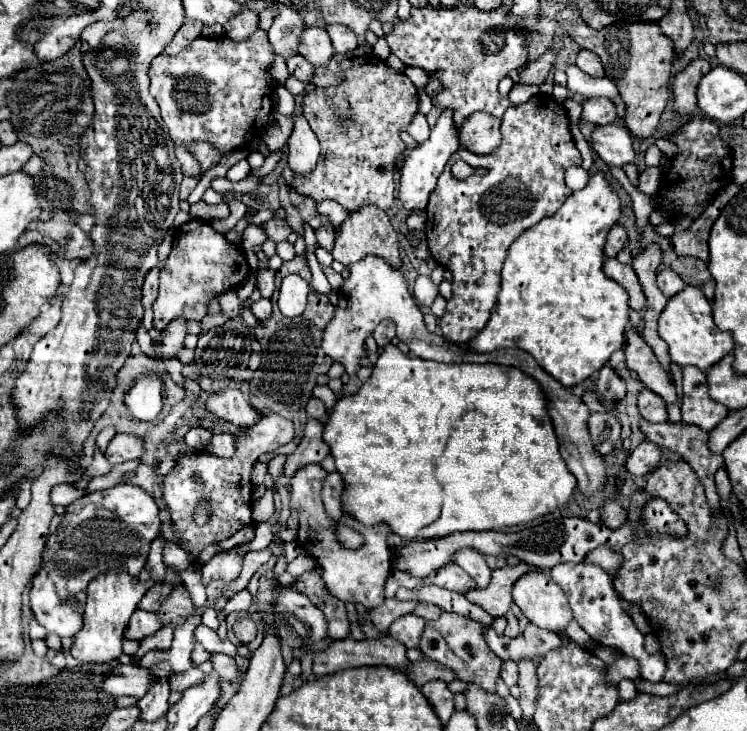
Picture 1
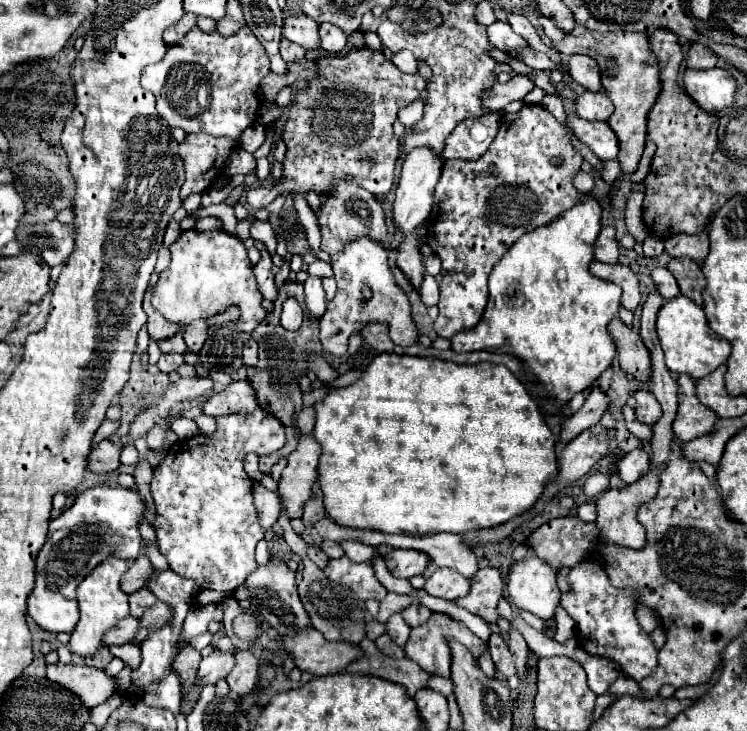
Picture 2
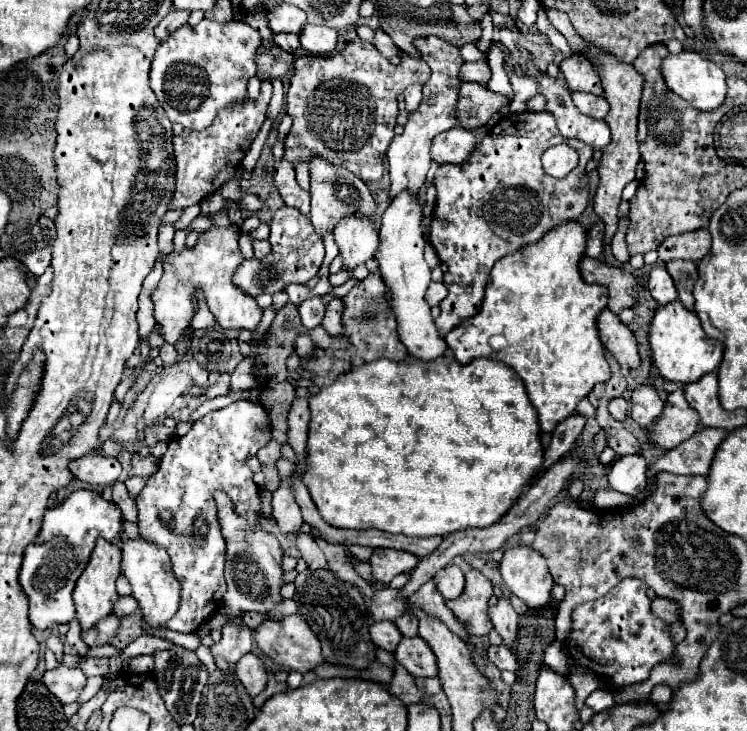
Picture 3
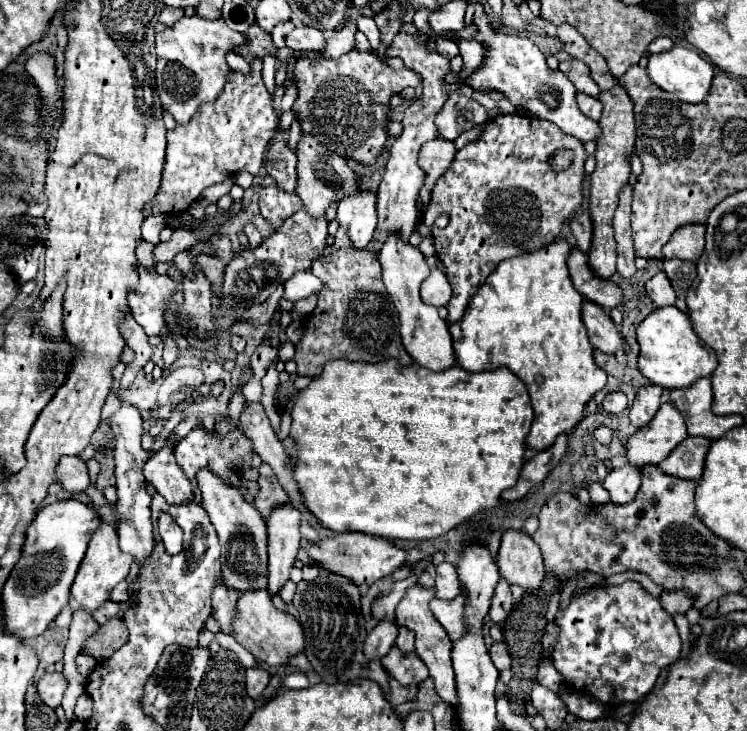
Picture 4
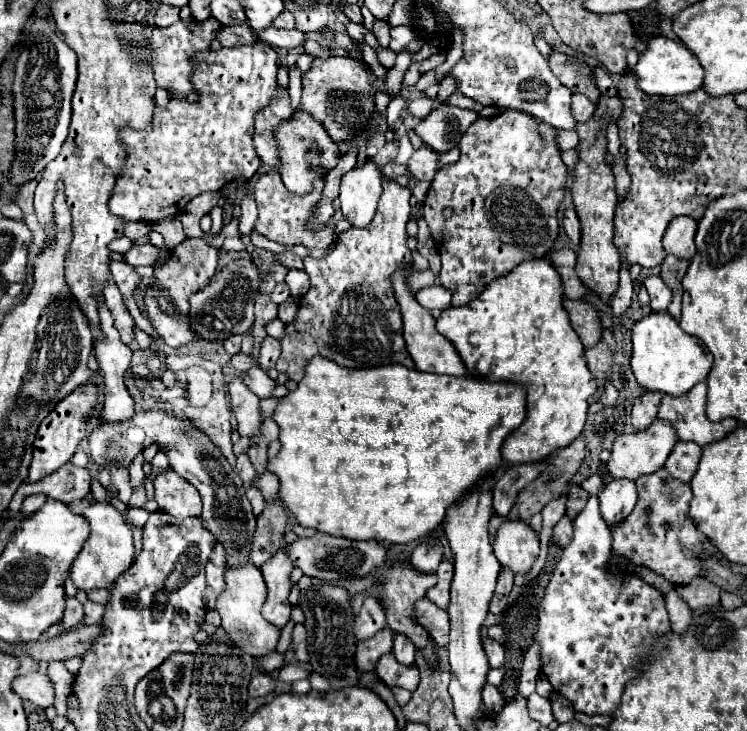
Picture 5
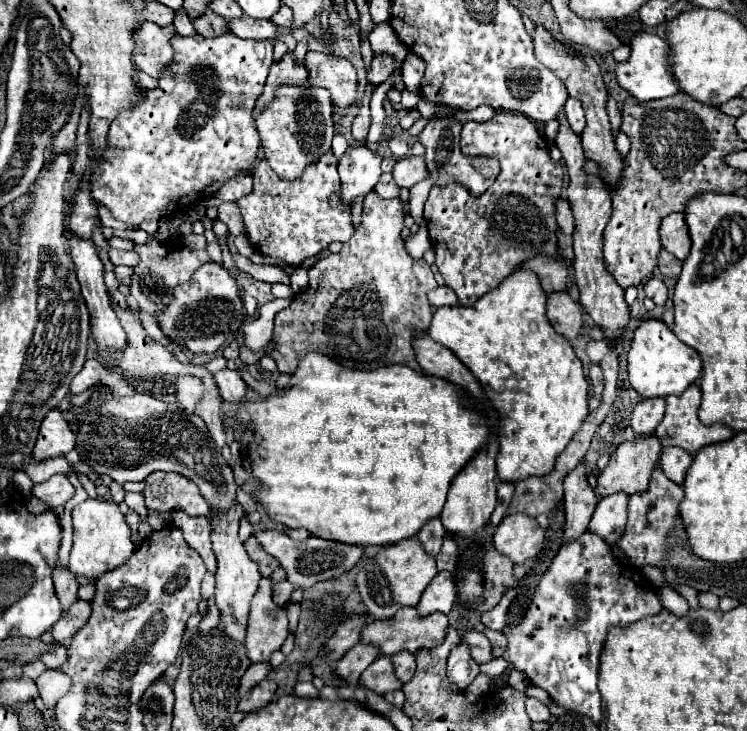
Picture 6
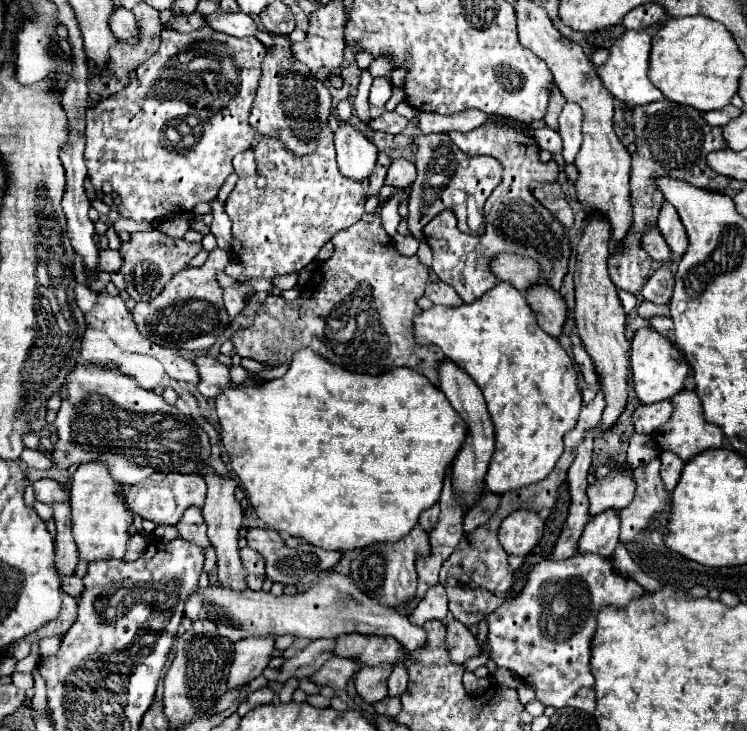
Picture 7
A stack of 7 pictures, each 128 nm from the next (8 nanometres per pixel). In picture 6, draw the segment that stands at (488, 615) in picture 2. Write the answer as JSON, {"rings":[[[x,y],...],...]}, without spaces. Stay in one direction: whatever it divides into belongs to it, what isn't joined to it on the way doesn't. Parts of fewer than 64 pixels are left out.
{"rings":[[[400,608],[392,620],[382,620],[382,622],[372,620],[372,622],[368,622],[366,628],[362,628],[362,632],[360,632],[360,642],[376,646],[380,650],[380,654],[384,654],[384,656],[394,656],[402,650],[408,650],[410,654],[416,654],[422,648],[430,650],[430,648],[442,644],[446,630],[448,630],[448,618],[440,612],[436,612],[432,616],[426,616],[426,618],[420,618],[416,608]]]}

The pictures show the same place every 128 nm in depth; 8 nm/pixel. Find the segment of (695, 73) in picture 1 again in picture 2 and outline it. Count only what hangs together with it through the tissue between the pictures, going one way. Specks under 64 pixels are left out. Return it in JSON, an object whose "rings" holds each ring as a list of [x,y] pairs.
{"rings":[[[692,40],[686,58],[688,68],[714,68],[716,62],[718,56],[708,48],[708,44],[704,44],[702,40]]]}

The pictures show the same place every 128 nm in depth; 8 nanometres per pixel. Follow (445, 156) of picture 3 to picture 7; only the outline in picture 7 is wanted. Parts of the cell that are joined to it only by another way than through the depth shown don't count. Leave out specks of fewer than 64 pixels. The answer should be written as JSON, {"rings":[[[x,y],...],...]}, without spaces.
{"rings":[[[398,158],[398,160],[392,160],[392,164],[390,164],[388,172],[386,172],[384,184],[404,190],[404,188],[412,186],[414,180],[416,180],[416,166],[414,166],[414,162],[410,162],[406,158]]]}

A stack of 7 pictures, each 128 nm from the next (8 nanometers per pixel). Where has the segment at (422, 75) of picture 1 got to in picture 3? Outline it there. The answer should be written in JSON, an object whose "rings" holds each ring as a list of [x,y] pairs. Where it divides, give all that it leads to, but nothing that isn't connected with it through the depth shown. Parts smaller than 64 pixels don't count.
{"rings":[[[376,28],[374,30],[374,40],[372,44],[376,44],[376,48],[380,48],[380,52],[386,56],[386,58],[400,58],[400,50],[396,48],[396,44],[392,44],[392,40],[388,38],[388,34],[384,34],[382,28]]]}

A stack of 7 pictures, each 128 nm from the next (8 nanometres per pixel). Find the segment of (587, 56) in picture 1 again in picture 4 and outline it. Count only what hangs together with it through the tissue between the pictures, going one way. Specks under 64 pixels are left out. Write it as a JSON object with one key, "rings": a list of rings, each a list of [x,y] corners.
{"rings":[[[570,58],[570,60],[560,60],[560,72],[566,74],[566,78],[574,84],[576,92],[584,92],[584,94],[590,94],[590,96],[598,96],[600,94],[600,88],[598,84],[590,78],[590,72],[588,72],[588,66],[576,58]]]}

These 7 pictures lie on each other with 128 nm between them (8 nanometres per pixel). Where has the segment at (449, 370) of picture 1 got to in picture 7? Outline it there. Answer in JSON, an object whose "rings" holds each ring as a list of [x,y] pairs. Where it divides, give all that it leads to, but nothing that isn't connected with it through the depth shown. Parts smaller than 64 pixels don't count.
{"rings":[[[312,350],[294,352],[290,368],[282,378],[264,380],[264,382],[244,382],[244,384],[226,388],[224,392],[220,392],[220,396],[216,396],[216,414],[220,420],[220,438],[222,438],[224,450],[232,464],[232,470],[236,472],[236,476],[240,478],[240,482],[248,494],[250,508],[256,512],[256,516],[268,528],[274,528],[276,532],[286,532],[290,536],[302,538],[304,542],[308,542],[312,546],[318,546],[324,550],[338,550],[338,552],[364,548],[374,542],[396,542],[402,536],[406,536],[412,530],[412,526],[418,522],[420,512],[438,502],[446,466],[458,454],[458,450],[464,442],[464,434],[466,434],[464,420],[458,416],[458,412],[446,400],[444,392],[438,390],[436,386],[432,386],[416,370],[394,368],[382,376],[352,374],[344,368],[336,368],[322,356],[316,356],[316,352],[312,352]]]}

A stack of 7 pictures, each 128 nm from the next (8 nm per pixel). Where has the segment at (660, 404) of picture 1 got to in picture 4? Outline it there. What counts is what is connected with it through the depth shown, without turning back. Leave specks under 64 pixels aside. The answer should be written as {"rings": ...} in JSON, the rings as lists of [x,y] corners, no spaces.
{"rings":[[[646,386],[646,388],[638,390],[636,400],[634,400],[632,408],[630,408],[630,422],[636,428],[646,426],[654,418],[654,414],[658,412],[658,408],[662,404],[660,396],[662,396],[660,386]]]}

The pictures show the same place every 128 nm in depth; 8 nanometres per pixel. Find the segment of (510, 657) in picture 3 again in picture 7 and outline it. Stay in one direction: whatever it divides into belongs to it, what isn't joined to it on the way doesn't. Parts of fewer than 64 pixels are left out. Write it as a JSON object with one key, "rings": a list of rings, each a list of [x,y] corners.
{"rings":[[[458,620],[446,622],[446,648],[454,664],[464,664],[468,658],[480,654],[476,636]]]}

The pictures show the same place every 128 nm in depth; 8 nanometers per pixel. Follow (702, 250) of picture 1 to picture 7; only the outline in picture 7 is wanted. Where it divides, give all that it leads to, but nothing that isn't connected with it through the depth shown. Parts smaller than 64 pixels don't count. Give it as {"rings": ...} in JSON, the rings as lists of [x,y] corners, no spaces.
{"rings":[[[668,202],[662,204],[660,214],[658,214],[658,228],[666,240],[666,244],[672,250],[674,258],[680,258],[686,252],[688,246],[688,238],[686,238],[686,230],[680,222],[680,216],[676,212],[676,208]]]}

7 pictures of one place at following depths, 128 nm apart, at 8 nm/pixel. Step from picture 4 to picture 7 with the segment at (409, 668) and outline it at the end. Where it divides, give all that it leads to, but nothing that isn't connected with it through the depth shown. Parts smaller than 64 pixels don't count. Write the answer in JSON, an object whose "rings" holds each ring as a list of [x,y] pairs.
{"rings":[[[380,664],[380,666],[362,666],[356,672],[354,684],[356,684],[356,692],[360,694],[362,700],[366,700],[368,704],[380,702],[388,696],[388,676],[392,672],[390,664]]]}

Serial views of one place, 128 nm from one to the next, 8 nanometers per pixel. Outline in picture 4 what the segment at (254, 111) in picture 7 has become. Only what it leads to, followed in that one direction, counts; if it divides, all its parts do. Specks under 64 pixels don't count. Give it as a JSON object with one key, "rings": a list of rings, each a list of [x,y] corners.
{"rings":[[[302,136],[296,144],[296,196],[304,202],[306,212],[312,216],[322,216],[332,200],[342,200],[348,194],[354,194],[358,184],[354,180],[352,170],[346,166],[346,160],[342,156],[336,156],[336,152],[328,152],[324,144],[320,144],[314,136]]]}

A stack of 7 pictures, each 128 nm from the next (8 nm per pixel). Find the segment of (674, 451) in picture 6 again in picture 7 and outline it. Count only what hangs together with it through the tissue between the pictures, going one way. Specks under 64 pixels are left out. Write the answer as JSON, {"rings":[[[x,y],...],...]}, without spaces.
{"rings":[[[662,452],[660,454],[660,460],[662,460],[662,468],[660,468],[660,476],[662,476],[662,482],[664,482],[664,488],[668,494],[672,494],[680,474],[682,474],[682,468],[684,468],[684,462],[672,454],[672,452]]]}

